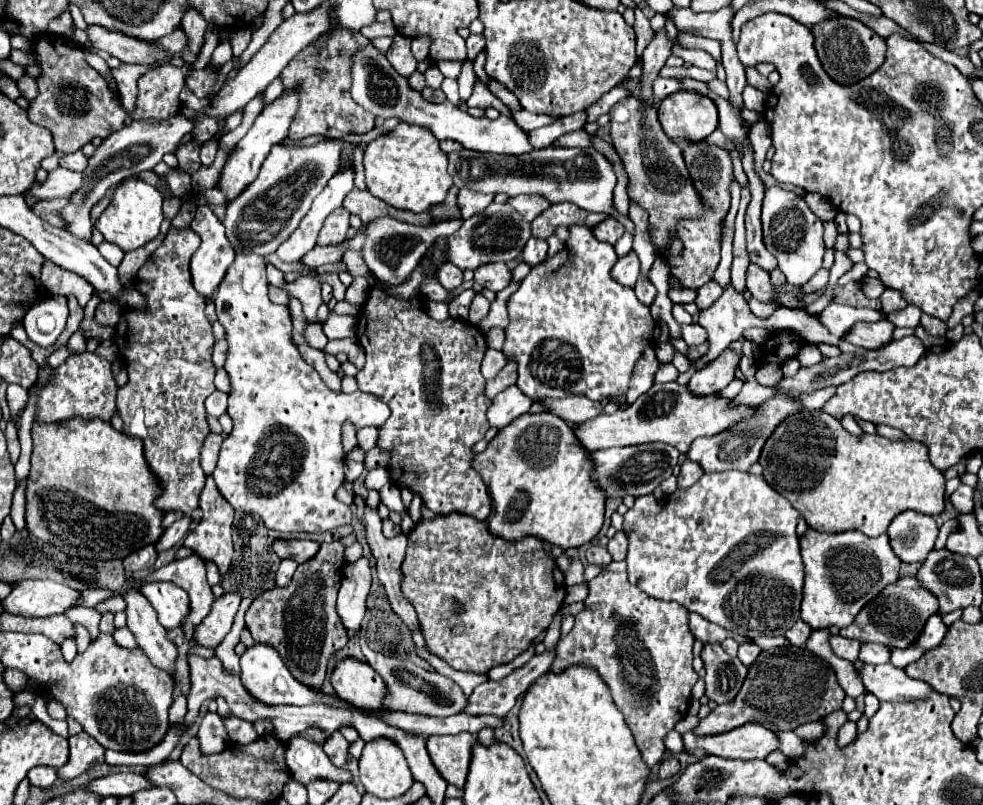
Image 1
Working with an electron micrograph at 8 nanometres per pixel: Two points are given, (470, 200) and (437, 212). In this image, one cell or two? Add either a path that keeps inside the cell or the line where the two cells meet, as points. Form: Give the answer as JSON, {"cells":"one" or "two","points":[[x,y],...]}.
{"cells":"two","points":[[460,188],[458,194],[458,204],[461,210],[462,218]]}

